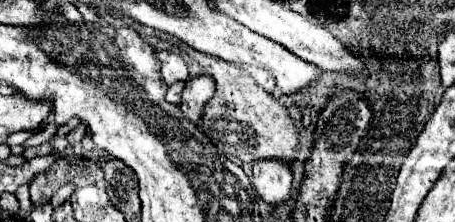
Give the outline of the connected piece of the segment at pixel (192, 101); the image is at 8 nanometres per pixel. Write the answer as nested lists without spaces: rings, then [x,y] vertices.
[[[209,76],[191,78],[183,90],[183,102],[179,104],[181,112],[193,124],[199,124],[201,116],[203,116],[203,108],[211,100],[213,92],[215,92],[215,86],[213,86],[213,80]]]

